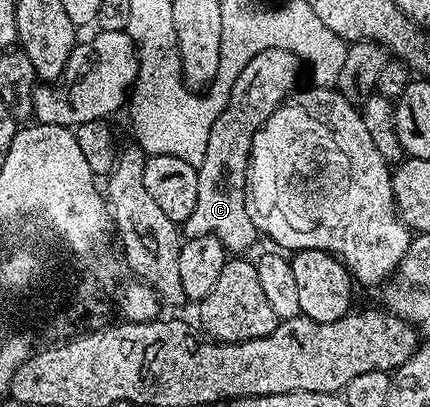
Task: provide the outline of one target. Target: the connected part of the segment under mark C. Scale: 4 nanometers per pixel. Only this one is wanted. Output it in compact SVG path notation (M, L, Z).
M270 48L245 66L233 82L229 102L223 113L209 130L209 146L205 146L205 158L197 166L197 210L181 225L181 232L188 240L202 236L215 236L228 253L247 254L255 244L257 230L247 206L247 163L251 160L253 134L281 106L283 101L300 87L298 56L280 48Z

